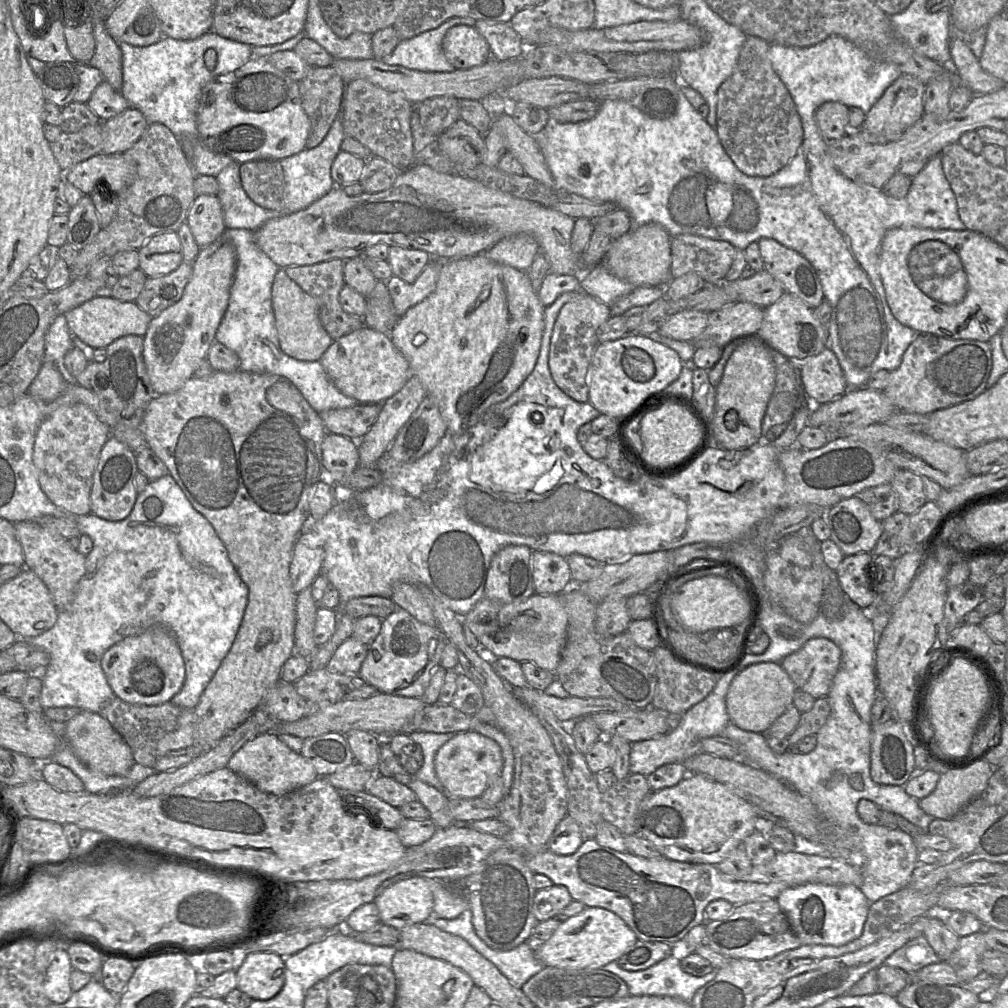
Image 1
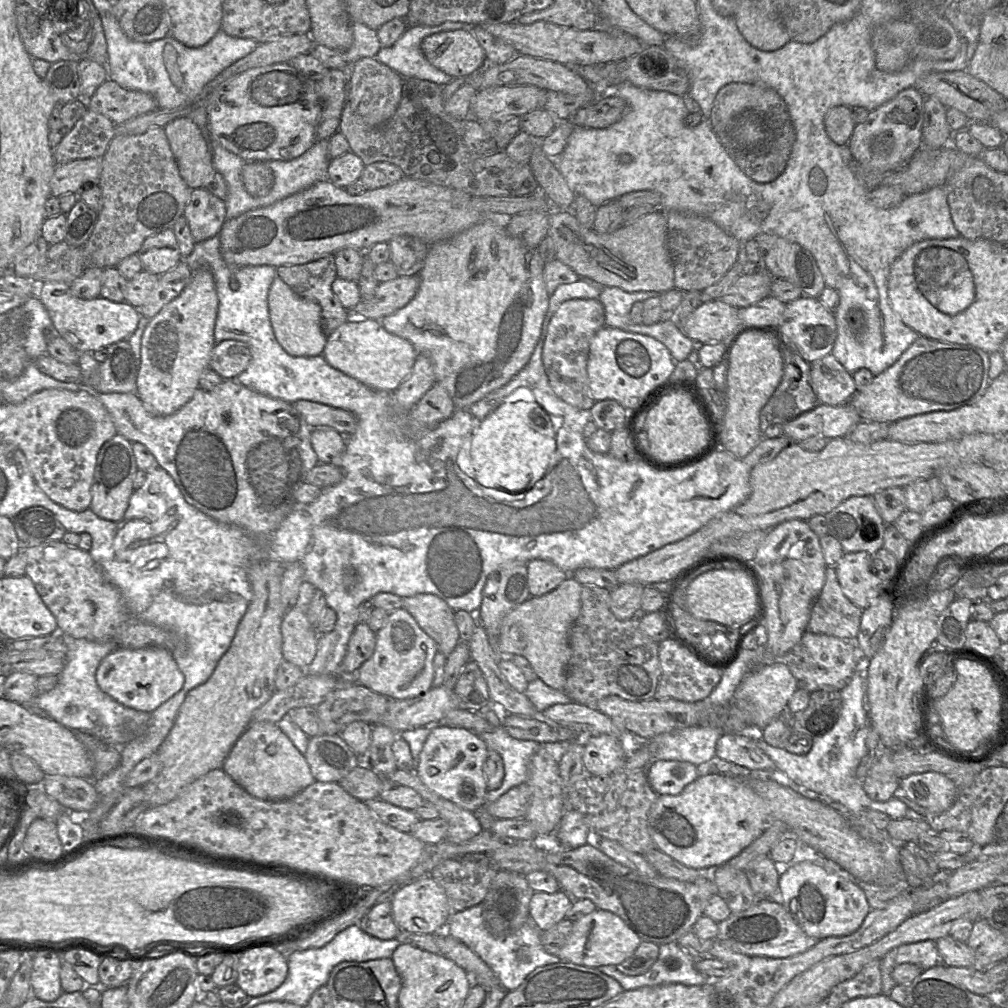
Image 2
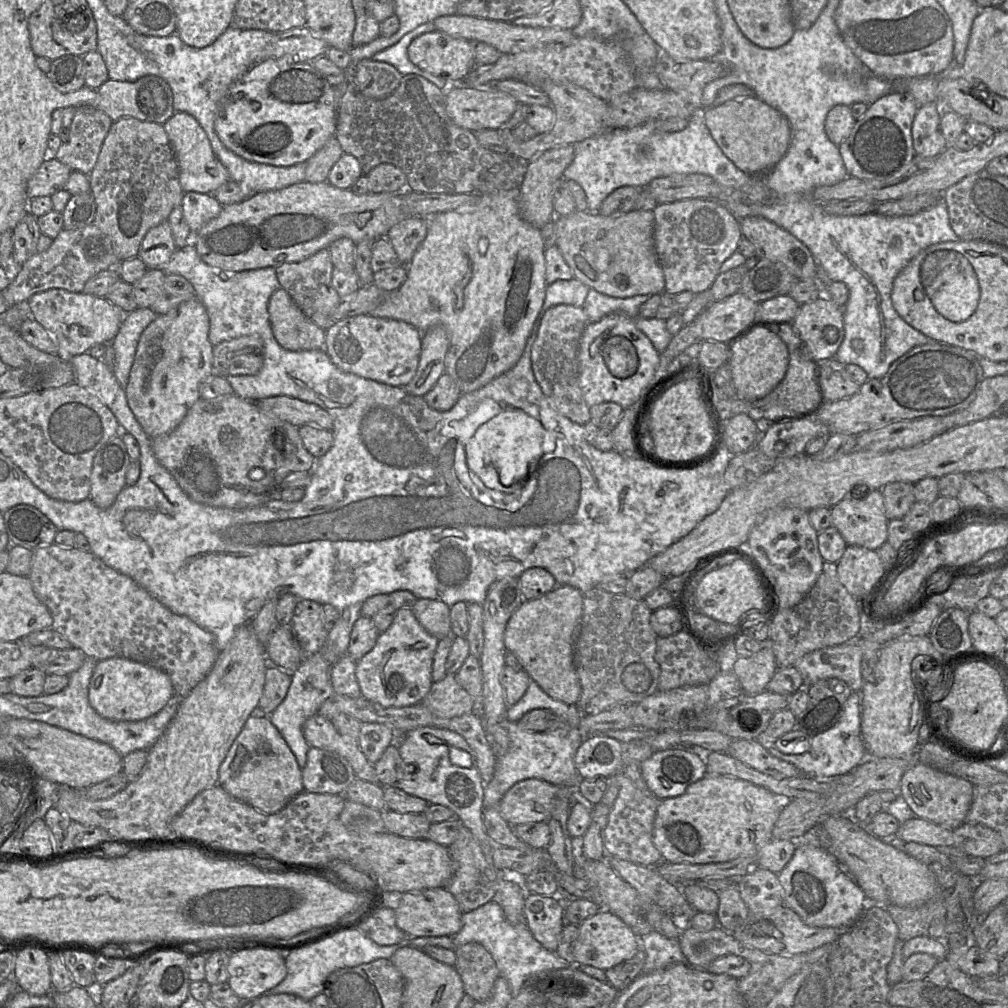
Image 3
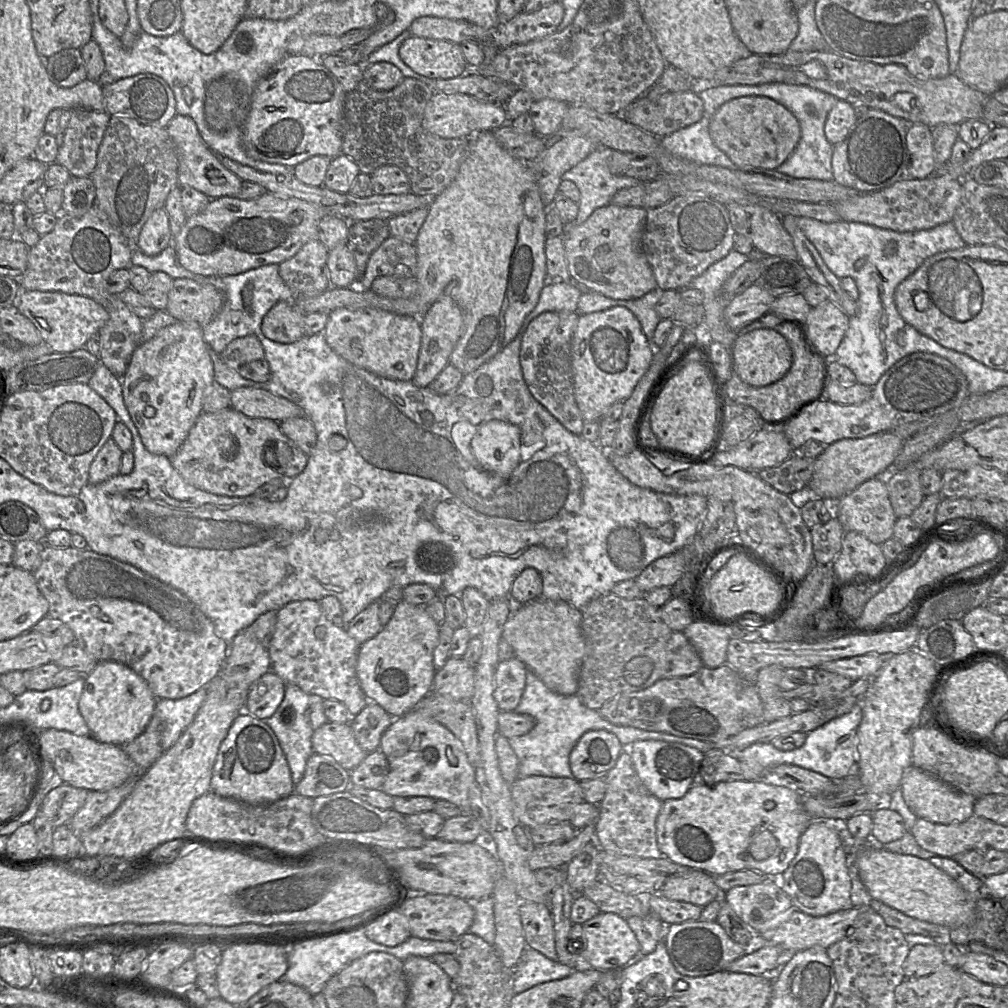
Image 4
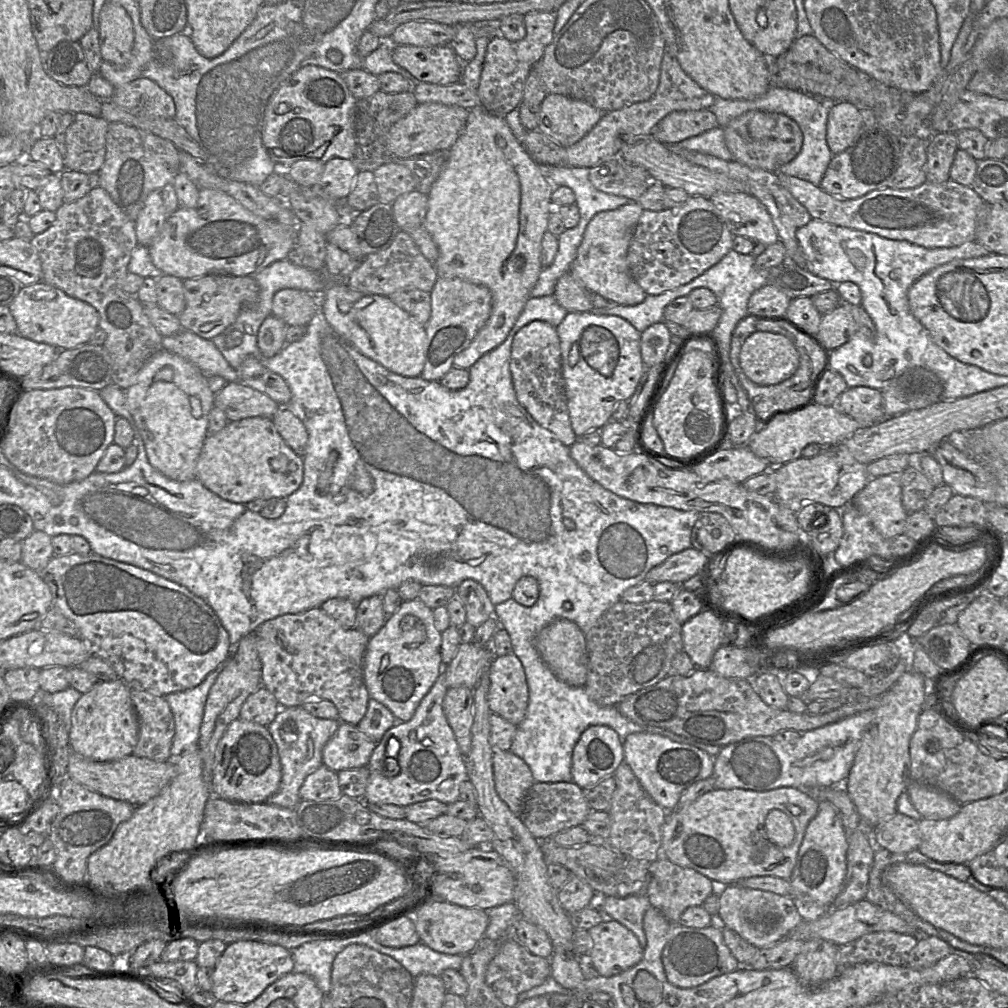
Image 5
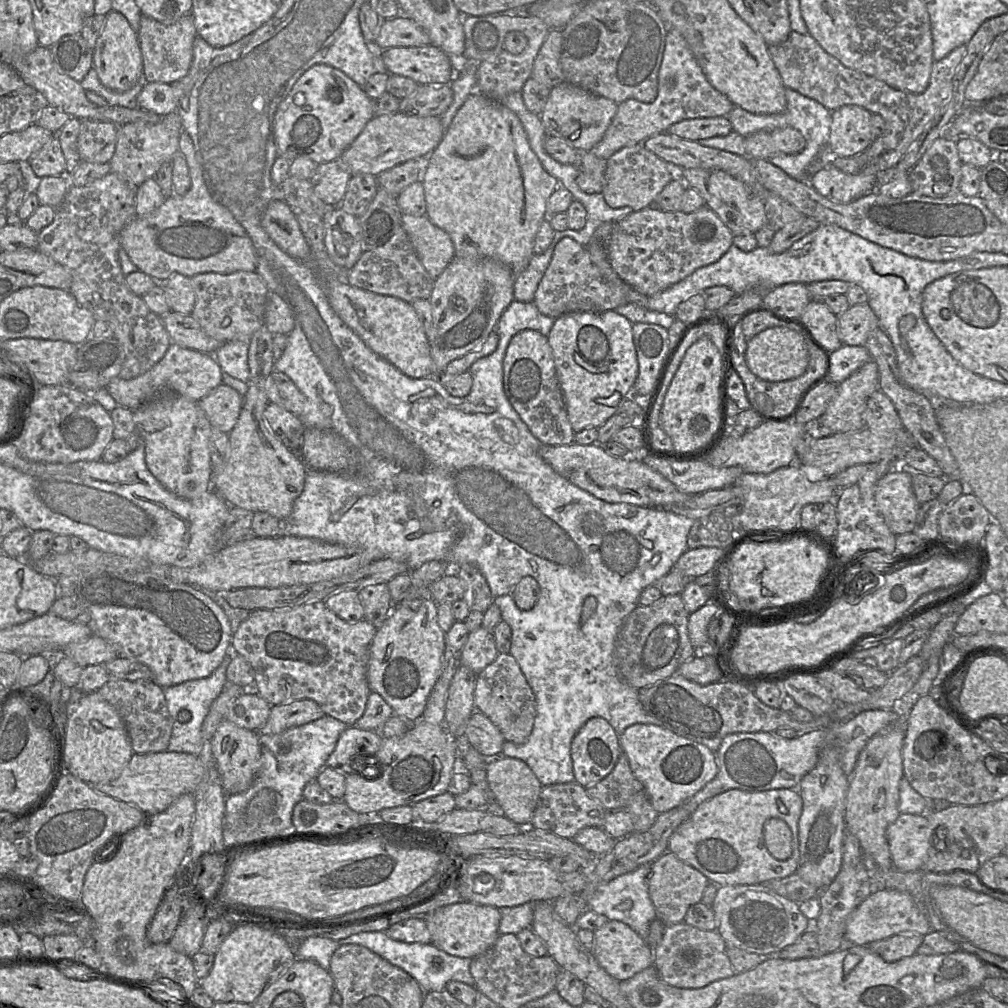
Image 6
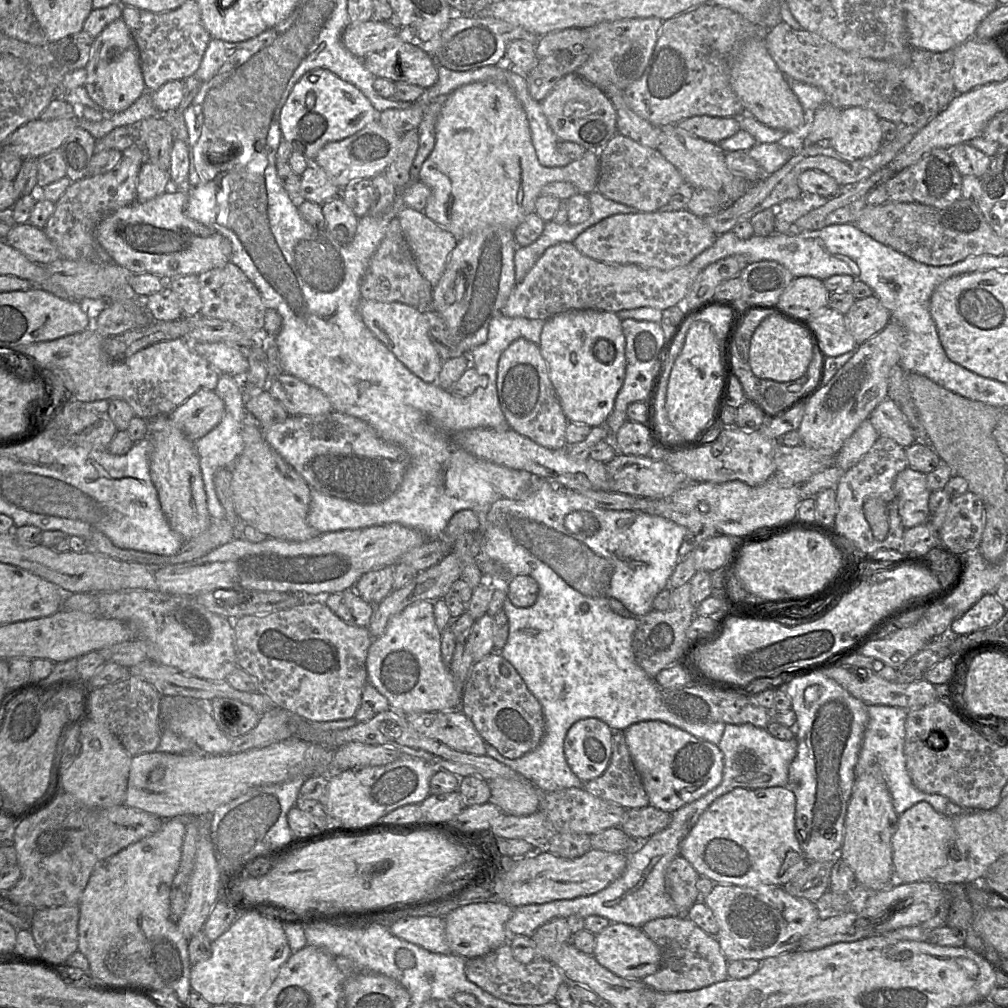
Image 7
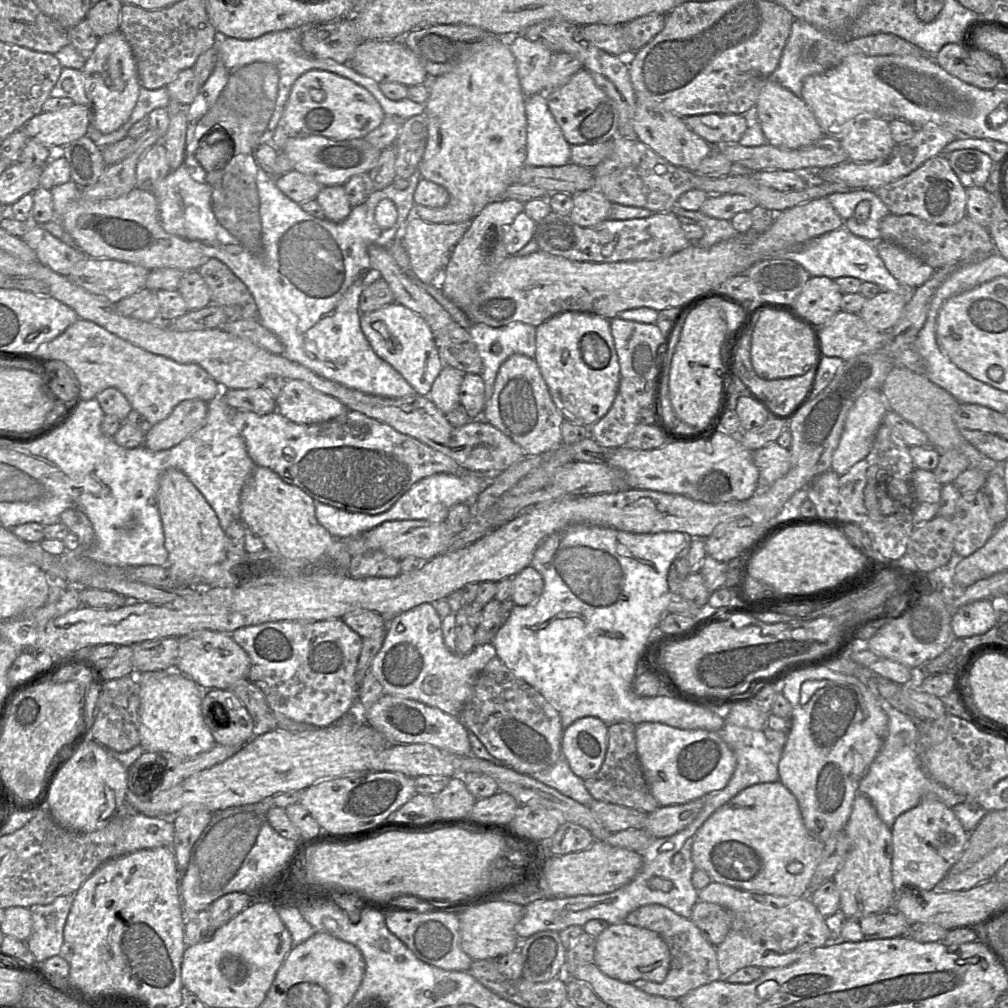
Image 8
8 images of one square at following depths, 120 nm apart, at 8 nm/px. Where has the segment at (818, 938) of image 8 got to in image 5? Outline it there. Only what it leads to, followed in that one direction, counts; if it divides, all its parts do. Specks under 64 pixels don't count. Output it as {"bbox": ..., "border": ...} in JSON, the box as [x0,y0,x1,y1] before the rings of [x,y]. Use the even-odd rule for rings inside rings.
{"bbox":[716,884,804,949],"border":[[[731,884],[718,897],[719,912],[716,922],[735,931],[758,949],[775,945],[792,934],[796,927],[804,921],[790,896]]]}

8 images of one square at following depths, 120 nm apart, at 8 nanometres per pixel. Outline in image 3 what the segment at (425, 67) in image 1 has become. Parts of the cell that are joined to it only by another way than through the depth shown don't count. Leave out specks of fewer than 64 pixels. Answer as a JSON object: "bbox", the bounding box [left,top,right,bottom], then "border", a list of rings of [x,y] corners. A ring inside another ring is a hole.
{"bbox":[371,22,449,91],"border":[[[433,22],[421,24],[412,31],[405,34],[394,45],[374,54],[371,59],[373,61],[386,62],[394,66],[402,76],[408,74],[419,75],[437,86],[439,89],[446,91],[447,84],[449,83],[448,81],[421,70],[408,58],[408,47],[410,43],[419,35],[433,31],[436,31]]]}

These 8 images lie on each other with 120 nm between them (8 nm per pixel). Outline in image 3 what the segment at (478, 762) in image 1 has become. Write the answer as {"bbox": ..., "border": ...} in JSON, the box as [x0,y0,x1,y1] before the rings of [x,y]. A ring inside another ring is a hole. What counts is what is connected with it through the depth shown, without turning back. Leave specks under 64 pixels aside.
{"bbox":[395,727,493,863],"border":[[[419,727],[406,732],[397,747],[406,765],[403,779],[397,781],[395,786],[429,804],[440,804],[451,809],[472,832],[487,861],[493,863],[493,839],[487,834],[482,819],[485,784],[477,768],[475,754],[466,740],[445,728]]]}

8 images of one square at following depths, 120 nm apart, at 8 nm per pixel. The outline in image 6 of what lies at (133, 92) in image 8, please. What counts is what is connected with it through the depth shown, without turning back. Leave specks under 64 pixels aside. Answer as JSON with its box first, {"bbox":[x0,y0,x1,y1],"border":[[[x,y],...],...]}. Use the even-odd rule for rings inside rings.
{"bbox":[93,10,143,92],"border":[[[114,10],[106,15],[103,29],[93,47],[93,66],[101,84],[116,92],[130,90],[143,77],[143,61],[137,33],[127,19]]]}

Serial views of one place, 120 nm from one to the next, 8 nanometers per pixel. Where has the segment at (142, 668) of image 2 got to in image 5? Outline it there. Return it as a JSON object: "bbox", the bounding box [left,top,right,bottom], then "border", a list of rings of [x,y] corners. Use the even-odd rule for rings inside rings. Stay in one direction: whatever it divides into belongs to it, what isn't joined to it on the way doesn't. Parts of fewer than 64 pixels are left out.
{"bbox":[69,679,139,762],"border":[[[120,679],[98,681],[74,705],[71,712],[69,744],[71,749],[97,762],[109,762],[132,755],[139,725],[130,699],[130,688]]]}

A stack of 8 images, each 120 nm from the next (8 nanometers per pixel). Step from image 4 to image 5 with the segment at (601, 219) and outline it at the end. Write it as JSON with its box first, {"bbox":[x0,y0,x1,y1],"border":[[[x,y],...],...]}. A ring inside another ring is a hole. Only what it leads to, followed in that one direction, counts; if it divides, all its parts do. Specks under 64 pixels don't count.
{"bbox":[570,202,646,306],"border":[[[630,202],[615,210],[597,213],[588,223],[570,273],[588,291],[623,306],[637,305],[646,298],[643,288],[633,279],[627,263],[627,251],[634,229],[643,212],[637,202]]]}

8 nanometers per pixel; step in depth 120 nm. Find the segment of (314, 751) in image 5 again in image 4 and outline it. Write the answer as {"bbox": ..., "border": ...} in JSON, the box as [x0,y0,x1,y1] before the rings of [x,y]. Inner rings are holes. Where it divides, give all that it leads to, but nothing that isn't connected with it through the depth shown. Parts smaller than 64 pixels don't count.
{"bbox":[263,684,328,786],"border":[[[286,684],[285,694],[279,707],[271,717],[263,720],[279,741],[295,786],[302,780],[306,763],[314,753],[311,740],[314,731],[328,722],[323,710],[323,702],[324,699],[320,696],[307,694],[296,685]]]}

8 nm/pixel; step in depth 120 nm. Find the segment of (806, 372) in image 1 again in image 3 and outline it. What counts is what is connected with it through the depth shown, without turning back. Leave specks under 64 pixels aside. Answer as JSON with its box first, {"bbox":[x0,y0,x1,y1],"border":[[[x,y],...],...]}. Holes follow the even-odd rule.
{"bbox":[816,358,860,402],"border":[[[835,358],[816,362],[816,379],[825,402],[838,401],[854,395],[860,385],[853,381],[845,370],[845,365]]]}

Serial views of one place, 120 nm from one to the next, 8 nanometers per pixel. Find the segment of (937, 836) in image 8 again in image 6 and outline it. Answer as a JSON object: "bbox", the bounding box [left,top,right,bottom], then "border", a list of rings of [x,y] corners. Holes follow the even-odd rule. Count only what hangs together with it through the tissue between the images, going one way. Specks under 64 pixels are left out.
{"bbox":[886,814,931,872],"border":[[[899,814],[886,831],[892,865],[902,872],[923,868],[931,843],[931,829],[925,815]]]}

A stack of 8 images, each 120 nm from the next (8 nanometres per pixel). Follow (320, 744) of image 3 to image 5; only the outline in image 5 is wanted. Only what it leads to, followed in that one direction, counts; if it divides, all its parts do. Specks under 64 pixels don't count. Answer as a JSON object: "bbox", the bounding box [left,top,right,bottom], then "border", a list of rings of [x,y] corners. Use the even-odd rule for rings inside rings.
{"bbox":[322,722,376,772],"border":[[[341,722],[323,747],[322,762],[335,772],[364,767],[368,765],[376,745],[356,726]]]}

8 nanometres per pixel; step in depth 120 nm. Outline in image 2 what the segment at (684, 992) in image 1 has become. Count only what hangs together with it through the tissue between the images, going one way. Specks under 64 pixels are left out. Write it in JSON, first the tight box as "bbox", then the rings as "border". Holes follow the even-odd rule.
{"bbox":[597,942,710,991],"border":[[[670,942],[659,945],[657,960],[644,974],[627,976],[614,965],[597,969],[618,981],[624,991],[663,984],[703,985],[710,979],[695,969],[695,961],[677,942]]]}

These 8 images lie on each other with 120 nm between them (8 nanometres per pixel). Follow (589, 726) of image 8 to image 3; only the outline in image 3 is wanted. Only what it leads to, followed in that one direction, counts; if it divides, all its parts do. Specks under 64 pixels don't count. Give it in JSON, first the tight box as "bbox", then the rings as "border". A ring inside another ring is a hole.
{"bbox":[574,734,623,779],"border":[[[595,734],[578,748],[574,764],[580,779],[609,778],[620,770],[623,744],[610,736]]]}

